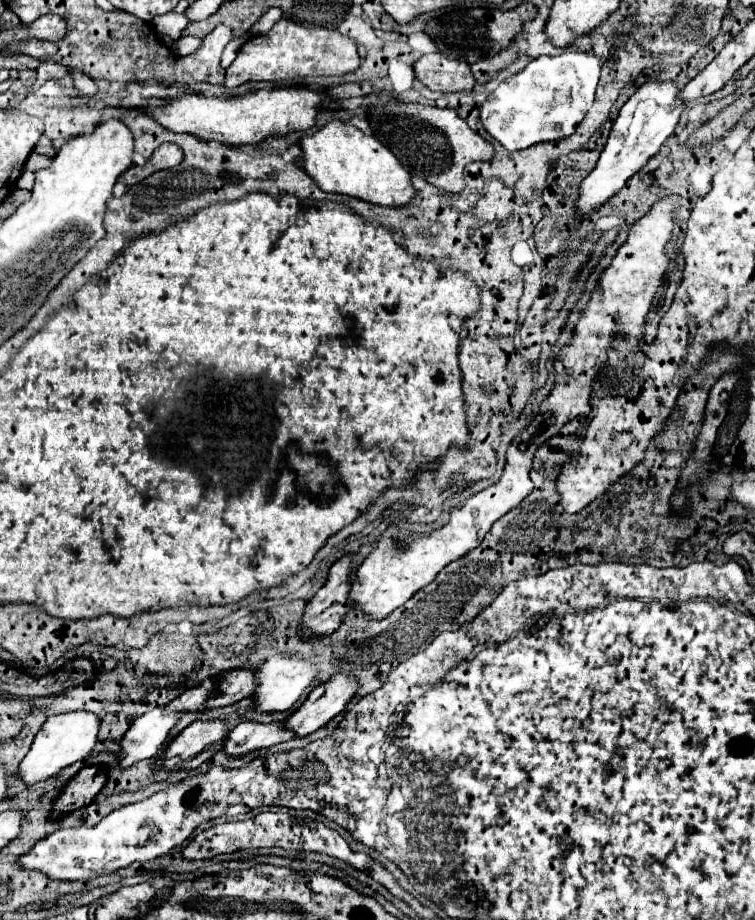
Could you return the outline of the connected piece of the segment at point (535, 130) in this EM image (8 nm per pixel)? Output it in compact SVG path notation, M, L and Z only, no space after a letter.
M563 52L559 56L539 56L533 62L529 62L525 70L501 82L499 88L483 102L481 122L485 130L495 140L499 140L507 150L525 150L541 142L555 142L561 138L569 138L579 126L579 122L585 118L589 108L593 106L599 72L601 72L601 60L591 52Z

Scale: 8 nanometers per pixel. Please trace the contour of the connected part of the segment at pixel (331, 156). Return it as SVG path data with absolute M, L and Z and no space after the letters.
M329 122L325 128L301 140L303 168L319 184L323 192L347 194L369 204L385 208L405 208L415 200L415 186L411 184L411 172L407 172L397 156L385 148L377 138L365 136L349 122Z

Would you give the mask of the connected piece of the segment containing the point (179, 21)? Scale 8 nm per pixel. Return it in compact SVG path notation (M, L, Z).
M169 12L165 16L157 16L153 20L155 30L161 34L169 34L173 40L179 40L179 36L187 28L187 24L189 24L189 20L183 14L175 14L175 12Z

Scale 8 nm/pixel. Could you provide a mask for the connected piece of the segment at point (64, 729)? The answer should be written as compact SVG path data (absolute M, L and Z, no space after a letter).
M69 712L69 714L57 714L47 718L47 722L41 726L41 730L33 740L31 750L21 760L17 778L21 778L25 786L37 784L51 776L57 776L65 766L85 760L97 742L97 732L99 732L99 718L91 712Z

